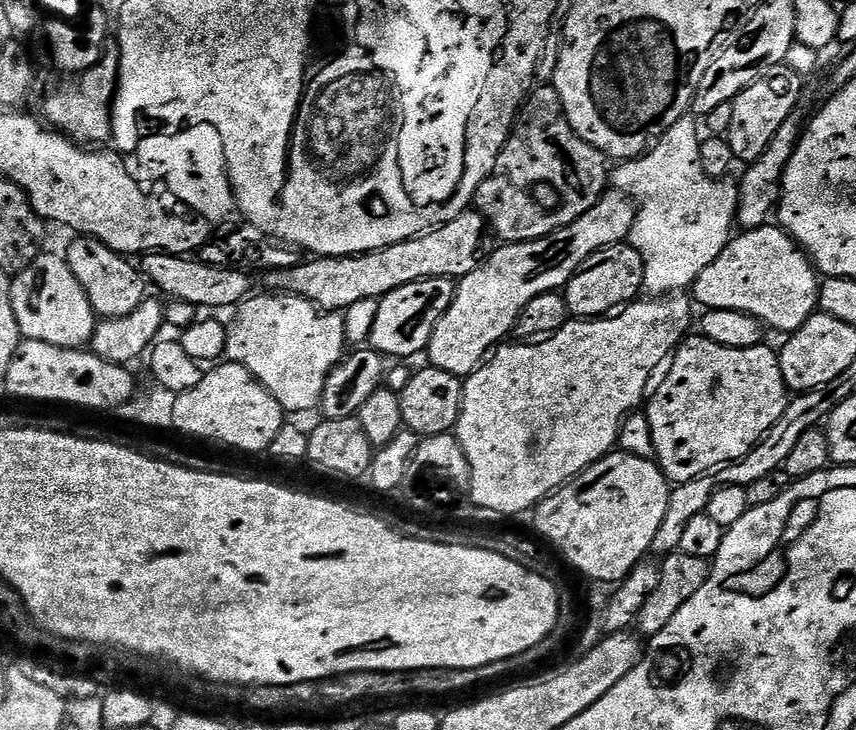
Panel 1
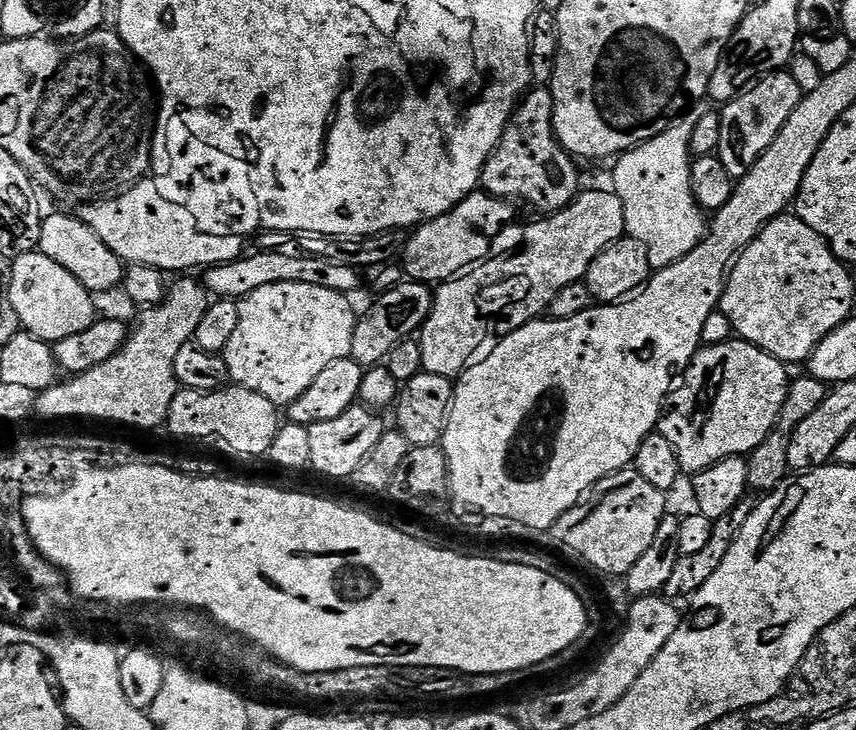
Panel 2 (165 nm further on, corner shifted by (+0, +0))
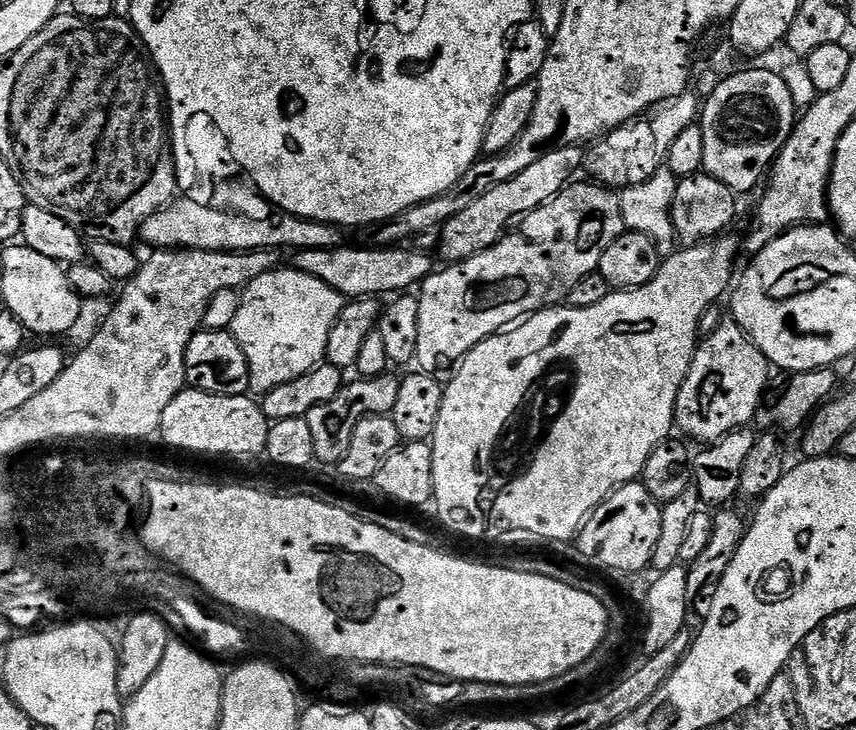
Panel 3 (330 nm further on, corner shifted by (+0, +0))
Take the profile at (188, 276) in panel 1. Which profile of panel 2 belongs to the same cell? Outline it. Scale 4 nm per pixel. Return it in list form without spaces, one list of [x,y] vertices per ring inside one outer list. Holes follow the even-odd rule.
[[[288,250],[254,251],[251,254],[241,256],[239,260],[234,262],[211,265],[203,273],[202,283],[213,297],[235,301],[250,295],[251,292],[258,290],[262,286],[281,284],[282,282],[326,286],[326,290],[334,290],[345,294],[352,294],[352,291],[360,284],[361,273],[353,265],[339,264],[333,260],[307,254],[291,256],[290,253],[292,252]]]

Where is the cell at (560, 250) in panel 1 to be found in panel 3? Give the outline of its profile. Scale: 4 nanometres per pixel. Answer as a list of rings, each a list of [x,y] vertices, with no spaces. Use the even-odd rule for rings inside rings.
[[[573,182],[568,187],[562,189],[558,195],[550,202],[546,202],[540,208],[536,208],[529,212],[527,216],[519,221],[520,229],[509,231],[501,236],[500,241],[492,248],[482,250],[482,254],[474,254],[474,258],[464,261],[462,264],[448,264],[444,269],[433,271],[431,276],[425,278],[423,284],[418,288],[418,350],[416,351],[415,363],[418,365],[419,371],[429,374],[447,373],[449,369],[458,362],[458,352],[463,356],[474,346],[478,346],[486,337],[495,336],[507,329],[509,326],[515,325],[517,322],[523,321],[532,315],[533,312],[540,312],[543,308],[551,308],[559,305],[561,302],[567,301],[570,290],[574,290],[577,282],[582,282],[582,278],[586,278],[586,274],[597,271],[600,267],[600,259],[602,254],[606,254],[606,250],[617,240],[625,231],[624,219],[622,218],[622,210],[620,209],[620,197],[615,191],[606,187],[601,187],[595,182],[585,182],[579,184]]]

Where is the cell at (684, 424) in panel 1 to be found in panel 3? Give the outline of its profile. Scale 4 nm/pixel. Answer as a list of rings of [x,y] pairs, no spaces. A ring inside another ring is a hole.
[[[735,322],[721,323],[720,328],[714,330],[714,334],[699,341],[696,352],[692,355],[692,364],[688,367],[688,373],[676,399],[675,423],[685,432],[685,437],[693,436],[696,440],[704,440],[700,442],[715,442],[736,428],[751,425],[760,411],[766,389],[769,387],[768,372],[770,373],[768,359],[760,353],[756,343]]]

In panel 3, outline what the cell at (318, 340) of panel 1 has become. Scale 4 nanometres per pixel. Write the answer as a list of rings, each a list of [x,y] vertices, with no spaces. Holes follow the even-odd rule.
[[[277,266],[271,272],[262,274],[244,285],[240,292],[238,314],[234,314],[230,331],[238,346],[242,346],[242,354],[246,354],[246,362],[250,366],[251,391],[257,392],[256,394],[269,392],[286,382],[294,382],[294,378],[325,363],[330,330],[345,303],[345,297],[330,286],[326,286],[326,282],[300,272],[294,266],[288,268]]]

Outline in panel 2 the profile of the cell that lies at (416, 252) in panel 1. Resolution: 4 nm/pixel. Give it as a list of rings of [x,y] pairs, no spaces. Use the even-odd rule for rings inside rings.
[[[477,190],[471,192],[461,204],[455,204],[450,211],[433,220],[426,220],[411,233],[408,245],[403,245],[404,272],[409,281],[439,286],[489,259],[493,251],[492,243],[496,240],[500,228],[504,228],[516,212],[511,203],[492,196],[489,192]]]

